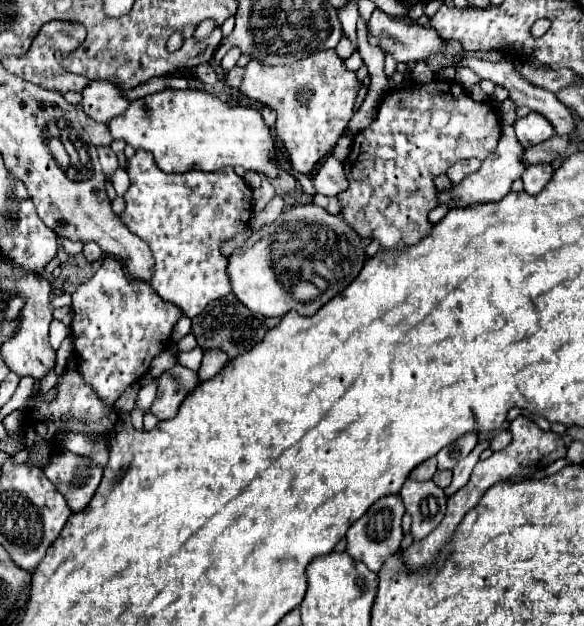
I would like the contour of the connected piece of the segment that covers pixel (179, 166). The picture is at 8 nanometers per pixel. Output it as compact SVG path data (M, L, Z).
M163 90L145 98L137 98L129 104L129 108L109 122L109 130L113 138L123 138L135 150L149 150L155 156L155 162L165 172L189 172L191 168L199 168L205 172L213 172L225 166L243 166L245 170L253 170L265 174L267 178L279 176L279 164L275 160L275 140L271 136L269 126L259 110L243 108L243 106L227 106L215 94L205 90Z

